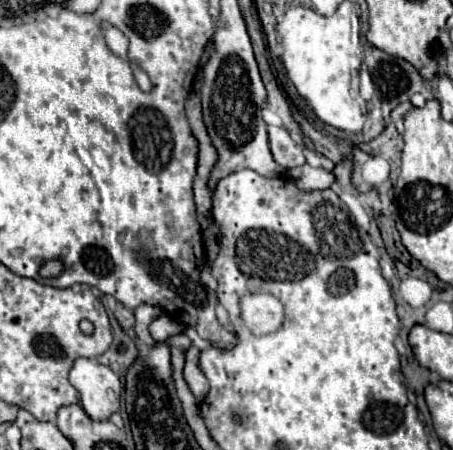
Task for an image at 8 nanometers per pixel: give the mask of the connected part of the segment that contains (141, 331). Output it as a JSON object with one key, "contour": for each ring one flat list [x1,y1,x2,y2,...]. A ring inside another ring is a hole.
{"contour":[[142,304,136,309,134,330,138,339,142,339,146,345,154,345,154,339,150,337,148,330,149,324,163,313,159,307,148,304]]}

